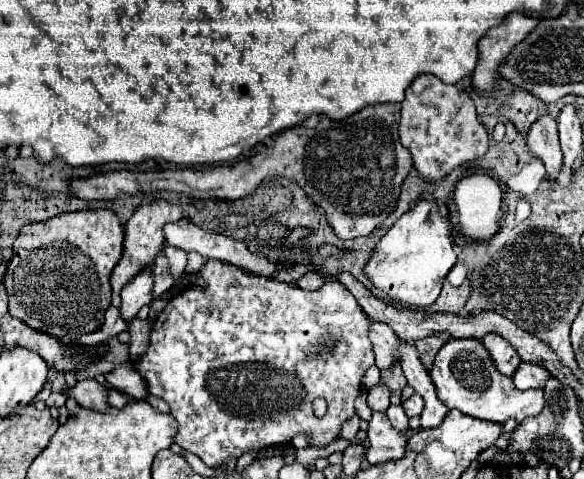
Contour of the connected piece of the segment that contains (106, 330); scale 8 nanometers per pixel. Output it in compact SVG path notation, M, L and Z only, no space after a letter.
M110 306L104 315L104 321L99 331L84 335L84 337L80 337L80 339L70 339L70 337L62 337L62 339L58 340L68 344L78 343L81 345L90 346L106 341L110 337L118 335L126 329L126 322L120 317L119 310L113 306Z

